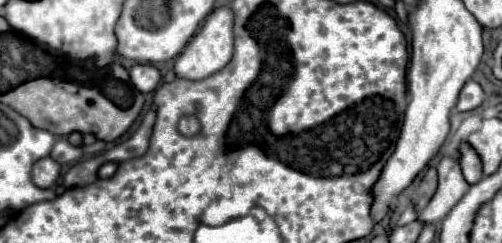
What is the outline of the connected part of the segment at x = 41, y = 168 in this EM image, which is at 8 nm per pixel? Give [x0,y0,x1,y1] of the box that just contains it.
[33,158,61,188]

